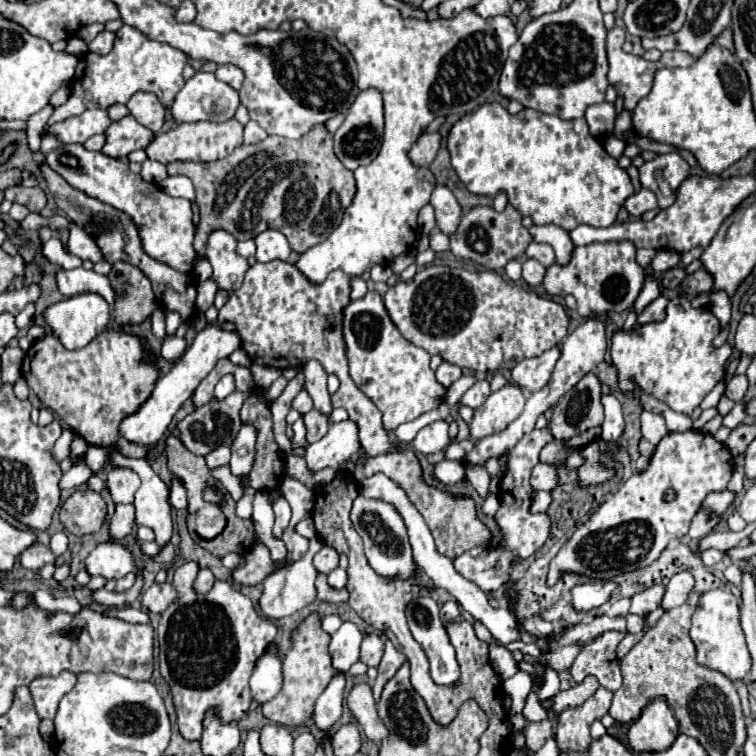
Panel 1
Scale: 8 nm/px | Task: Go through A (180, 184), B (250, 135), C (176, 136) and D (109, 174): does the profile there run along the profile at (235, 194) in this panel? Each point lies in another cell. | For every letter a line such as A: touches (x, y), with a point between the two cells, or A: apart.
A: touches (194, 192)
B: touches (255, 143)
C: touches (206, 161)
D: touches (193, 242)

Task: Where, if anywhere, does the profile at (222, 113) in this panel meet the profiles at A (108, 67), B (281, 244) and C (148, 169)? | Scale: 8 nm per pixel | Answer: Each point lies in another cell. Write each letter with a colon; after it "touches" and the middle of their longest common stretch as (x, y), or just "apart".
A: touches (176, 93)
B: apart
C: apart

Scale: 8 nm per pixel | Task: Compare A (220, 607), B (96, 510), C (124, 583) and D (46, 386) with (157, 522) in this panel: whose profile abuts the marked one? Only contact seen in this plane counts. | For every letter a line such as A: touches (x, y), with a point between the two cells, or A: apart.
A: apart
B: apart
C: apart
D: touches (131, 457)

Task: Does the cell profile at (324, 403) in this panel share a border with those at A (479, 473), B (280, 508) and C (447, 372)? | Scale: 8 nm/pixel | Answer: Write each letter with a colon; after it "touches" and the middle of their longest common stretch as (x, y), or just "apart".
A: apart
B: apart
C: apart

